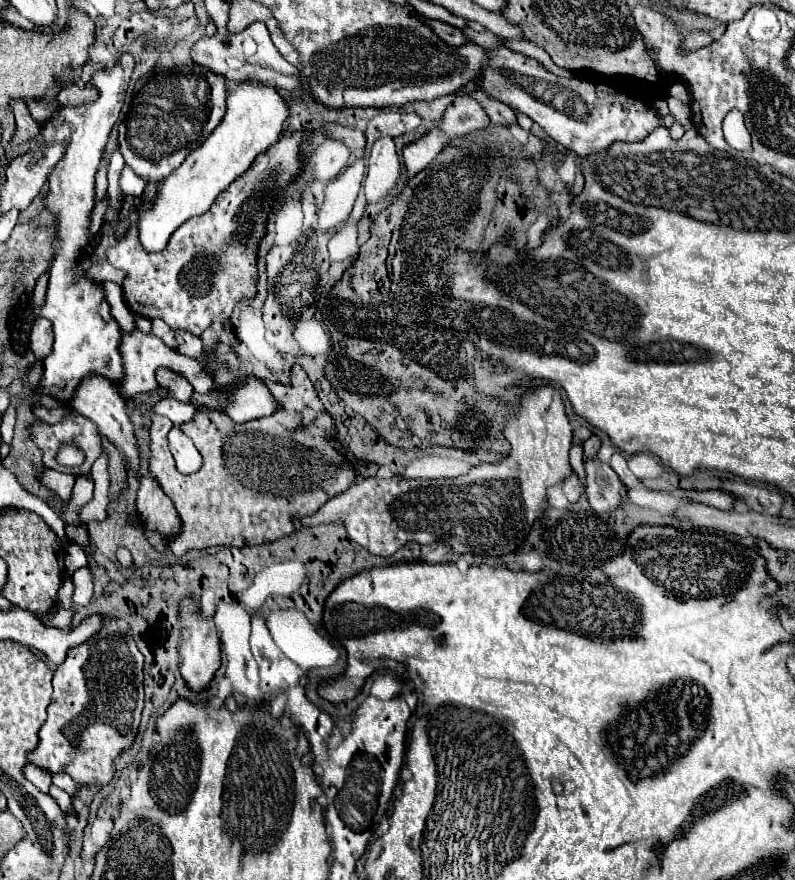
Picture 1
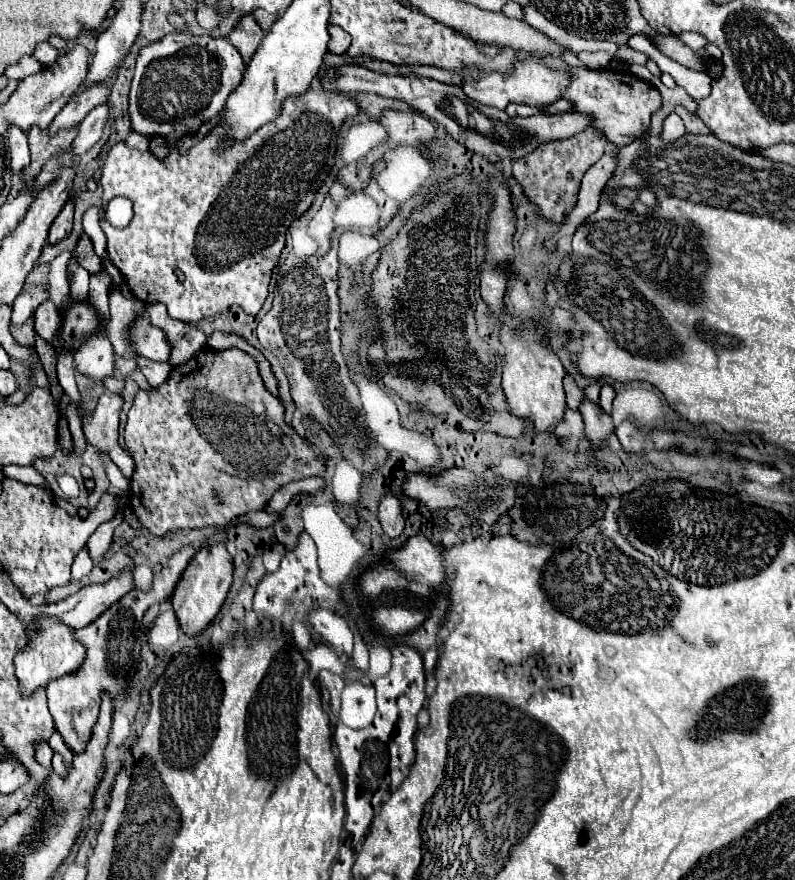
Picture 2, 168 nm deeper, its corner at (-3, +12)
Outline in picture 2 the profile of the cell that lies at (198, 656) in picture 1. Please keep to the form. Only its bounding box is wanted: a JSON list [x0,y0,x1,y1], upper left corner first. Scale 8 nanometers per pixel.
[171,545,233,635]

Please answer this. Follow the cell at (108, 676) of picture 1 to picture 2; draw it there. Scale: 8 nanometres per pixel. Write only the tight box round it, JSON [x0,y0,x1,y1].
[47,545,199,751]

